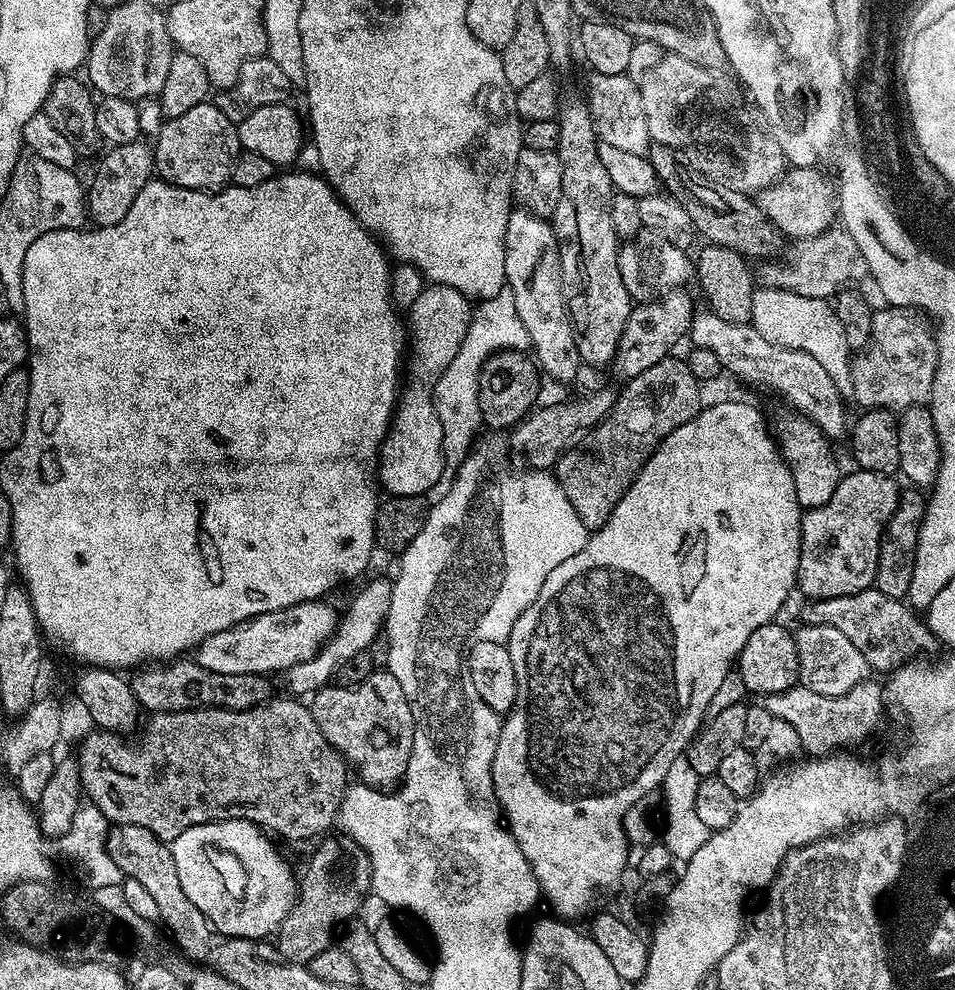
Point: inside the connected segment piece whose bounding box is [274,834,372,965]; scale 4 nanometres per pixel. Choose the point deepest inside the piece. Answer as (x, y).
(339, 875)

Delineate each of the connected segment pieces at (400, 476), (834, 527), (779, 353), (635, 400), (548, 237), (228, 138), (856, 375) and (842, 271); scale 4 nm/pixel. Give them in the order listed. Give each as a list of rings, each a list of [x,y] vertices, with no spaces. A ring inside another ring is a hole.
[[[429,283],[418,294],[411,306],[406,309],[406,379],[399,393],[396,410],[388,426],[388,433],[384,444],[380,448],[380,471],[378,484],[385,488],[388,496],[424,496],[442,478],[443,462],[443,432],[442,425],[435,413],[433,392],[436,380],[442,377],[450,362],[454,359],[466,336],[467,327],[470,326],[473,305],[468,304],[469,297],[463,292],[454,290],[454,286],[442,286]]]
[[[855,470],[841,475],[838,490],[830,497],[826,506],[809,508],[800,518],[800,557],[796,588],[808,600],[829,600],[846,594],[858,594],[873,587],[878,570],[880,544],[886,539],[888,520],[900,501],[901,485],[896,485],[896,476],[886,472]]]
[[[711,310],[703,311],[697,311],[692,317],[691,343],[713,352],[725,373],[733,372],[738,379],[757,384],[760,388],[773,388],[787,407],[814,421],[833,442],[839,441],[839,436],[849,431],[850,416],[848,420],[848,412],[844,409],[845,397],[837,390],[834,378],[830,378],[818,363],[818,358],[810,358],[810,354],[802,350],[778,346],[762,338],[751,323],[726,322]]]
[[[665,355],[650,370],[642,370],[642,374],[631,377],[625,384],[628,385],[619,389],[616,404],[603,422],[585,432],[584,439],[563,452],[554,465],[556,480],[589,530],[598,529],[608,521],[614,506],[622,502],[654,450],[678,426],[698,415],[702,407],[701,381],[684,358],[675,360]]]
[[[521,207],[508,213],[504,243],[506,262],[504,283],[513,291],[515,309],[518,310],[518,315],[522,318],[522,323],[529,334],[531,351],[536,351],[534,359],[542,369],[543,375],[553,376],[556,380],[572,380],[576,376],[576,371],[582,368],[582,361],[576,345],[578,332],[575,327],[572,329],[572,320],[568,317],[568,300],[564,297],[564,268],[560,265],[560,247],[562,244],[555,228],[545,217],[535,216]]]
[[[205,102],[186,110],[186,114],[167,117],[161,126],[161,132],[154,138],[155,175],[167,184],[179,188],[189,188],[195,192],[214,192],[223,189],[231,181],[232,167],[242,149],[236,133],[236,124],[214,102]]]
[[[884,306],[879,310],[872,313],[872,329],[870,330],[870,336],[868,344],[861,351],[857,351],[855,355],[851,357],[852,362],[852,391],[850,393],[851,399],[854,398],[861,405],[861,409],[867,410],[869,408],[886,408],[889,410],[903,410],[914,406],[915,404],[927,405],[929,403],[932,386],[934,384],[934,374],[936,373],[936,338],[931,327],[928,328],[924,325],[925,317],[923,315],[915,316],[913,309],[908,306]]]
[[[832,226],[827,232],[816,237],[797,239],[783,253],[782,258],[772,258],[761,264],[764,264],[760,272],[758,268],[758,280],[761,285],[790,290],[815,300],[835,297],[841,289],[860,282],[856,280],[865,279],[868,270],[862,258],[862,250],[854,246],[854,238],[850,238],[843,226]]]

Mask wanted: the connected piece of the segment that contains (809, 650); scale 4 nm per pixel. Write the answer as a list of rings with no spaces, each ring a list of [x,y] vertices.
[[[804,624],[800,628],[794,635],[799,652],[797,679],[801,687],[825,694],[826,697],[837,697],[869,677],[870,669],[866,658],[842,630],[837,630],[829,624]]]

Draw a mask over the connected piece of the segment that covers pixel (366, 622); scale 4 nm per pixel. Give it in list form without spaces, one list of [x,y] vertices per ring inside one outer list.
[[[380,576],[377,580],[372,580],[356,597],[352,600],[348,616],[339,621],[336,625],[336,631],[332,637],[324,641],[322,647],[317,648],[316,652],[310,658],[298,660],[291,668],[287,669],[288,688],[293,697],[304,698],[309,694],[325,687],[335,677],[338,666],[346,662],[349,658],[354,658],[354,654],[367,652],[370,642],[385,627],[388,611],[390,610],[390,598],[392,597],[392,580],[389,577]]]

